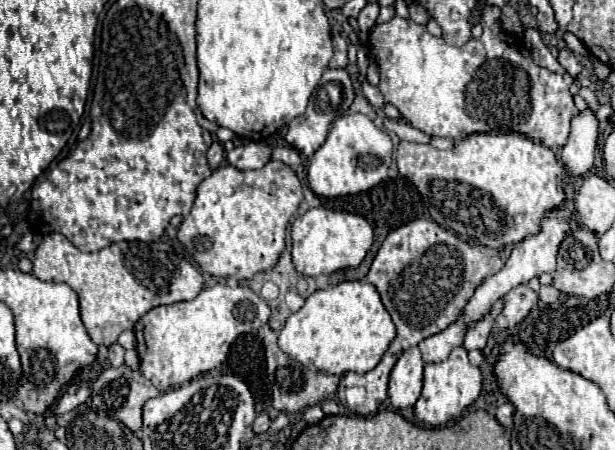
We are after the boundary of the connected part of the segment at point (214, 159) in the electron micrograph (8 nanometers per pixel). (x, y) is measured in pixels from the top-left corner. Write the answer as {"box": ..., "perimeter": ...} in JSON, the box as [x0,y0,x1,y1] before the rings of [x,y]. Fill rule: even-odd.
{"box":[208,142,224,170],"perimeter":[[[214,142],[212,146],[210,146],[210,150],[208,150],[208,164],[210,164],[210,168],[214,170],[214,168],[218,168],[220,164],[222,164],[222,160],[224,160],[224,148],[222,148],[222,144],[220,142]]]}

